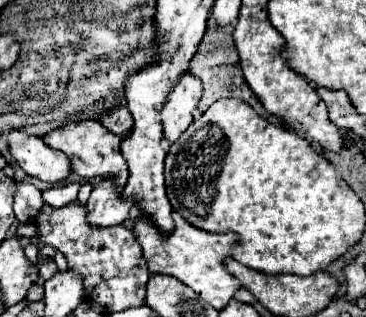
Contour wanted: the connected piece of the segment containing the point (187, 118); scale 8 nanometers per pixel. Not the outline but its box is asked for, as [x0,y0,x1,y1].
[162,71,202,143]

